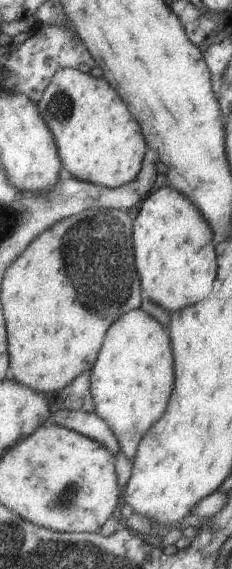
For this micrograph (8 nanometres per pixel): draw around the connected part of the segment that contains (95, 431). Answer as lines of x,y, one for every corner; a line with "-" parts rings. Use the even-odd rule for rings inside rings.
64,409
53,413
50,422
58,423
66,428
82,433
88,438
97,440
114,456
122,451
120,441
110,428
110,425
95,412
85,413

